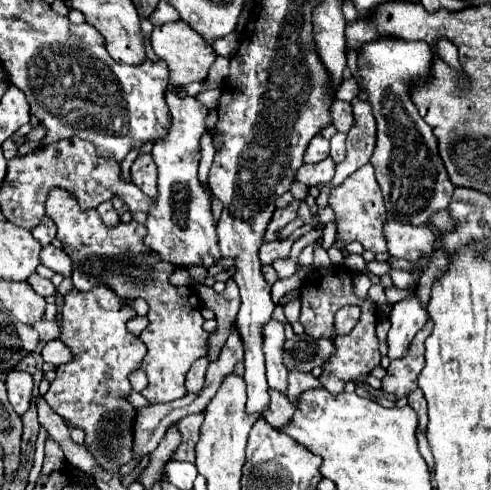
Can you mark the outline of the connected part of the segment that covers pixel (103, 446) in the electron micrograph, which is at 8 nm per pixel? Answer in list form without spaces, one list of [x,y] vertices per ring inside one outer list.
[[[104,286],[92,288],[88,292],[78,292],[76,288],[70,290],[64,296],[60,340],[70,348],[72,362],[56,368],[56,378],[50,384],[50,390],[44,394],[44,400],[50,404],[50,408],[58,416],[62,416],[70,428],[84,430],[84,446],[92,450],[96,464],[104,466],[104,470],[112,470],[112,474],[120,474],[120,466],[134,460],[134,420],[138,416],[138,410],[128,402],[128,394],[132,392],[128,376],[140,368],[146,346],[126,328],[126,322],[132,316],[136,316],[136,312]]]

